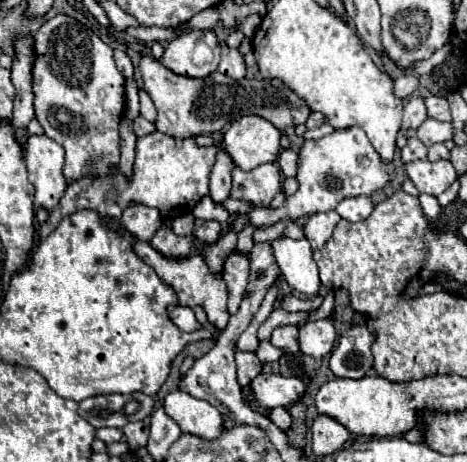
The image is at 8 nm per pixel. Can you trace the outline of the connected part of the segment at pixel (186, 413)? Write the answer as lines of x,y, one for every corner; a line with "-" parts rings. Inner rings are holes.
183,390
167,394
163,408
181,426
183,432
195,434
203,440
217,440
217,436
221,436
225,430
223,416
217,412
217,408
205,400
189,396

